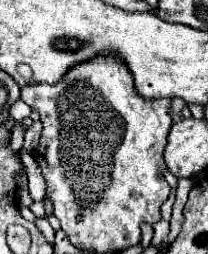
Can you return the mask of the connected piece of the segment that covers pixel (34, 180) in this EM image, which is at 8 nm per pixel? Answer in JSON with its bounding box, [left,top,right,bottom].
[18,149,46,202]

